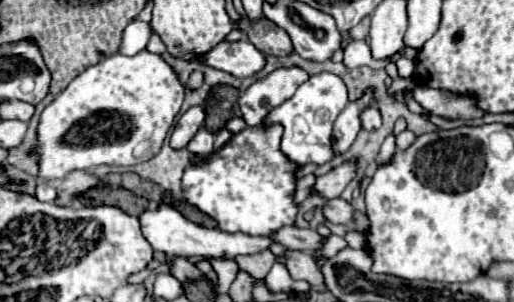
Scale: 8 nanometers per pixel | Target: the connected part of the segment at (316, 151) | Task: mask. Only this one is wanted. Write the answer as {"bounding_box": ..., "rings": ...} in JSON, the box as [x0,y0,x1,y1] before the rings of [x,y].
{"bounding_box":[263,73,347,165],"rings":[[[319,73],[309,77],[291,99],[281,103],[267,115],[263,123],[281,123],[285,127],[283,141],[281,141],[281,151],[289,157],[295,159],[297,163],[317,163],[323,165],[333,159],[331,155],[331,127],[337,115],[343,111],[347,105],[347,87],[341,81],[341,77],[333,73]]]}

